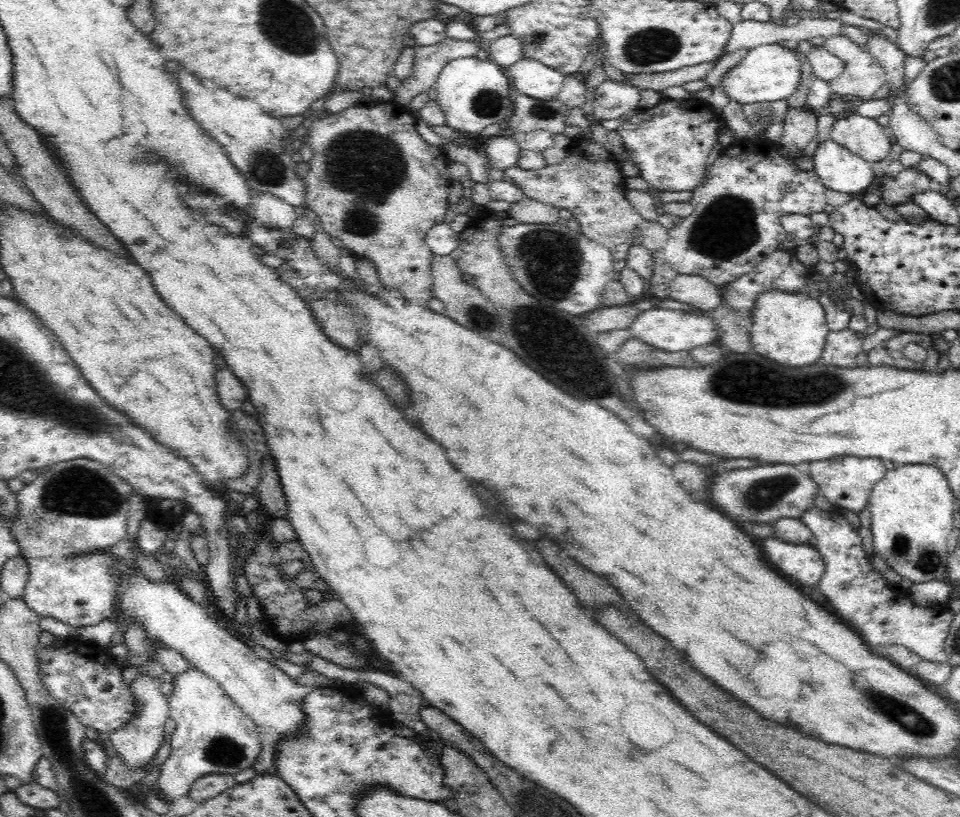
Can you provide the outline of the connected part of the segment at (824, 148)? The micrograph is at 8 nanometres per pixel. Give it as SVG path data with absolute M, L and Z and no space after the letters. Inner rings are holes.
M828 139L818 144L813 154L813 167L822 184L836 192L862 192L875 173L871 163L852 153L848 148Z

